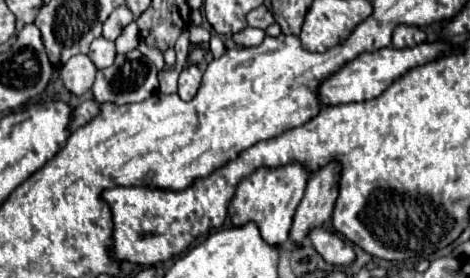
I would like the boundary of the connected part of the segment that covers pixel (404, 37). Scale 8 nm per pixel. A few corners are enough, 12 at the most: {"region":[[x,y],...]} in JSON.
{"region":[[399,25],[395,49],[411,49],[425,41],[419,27]]}

